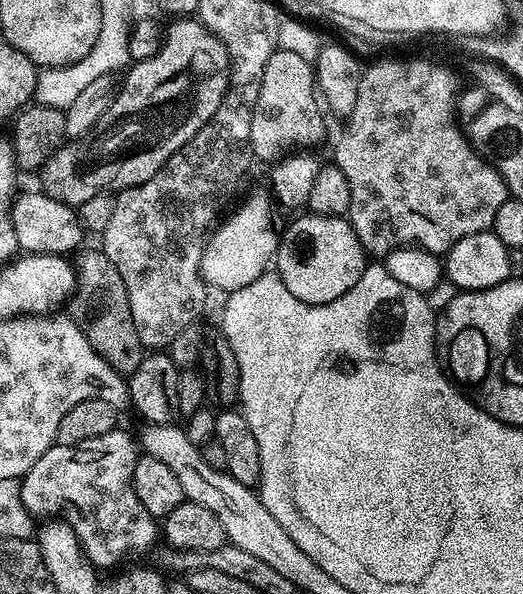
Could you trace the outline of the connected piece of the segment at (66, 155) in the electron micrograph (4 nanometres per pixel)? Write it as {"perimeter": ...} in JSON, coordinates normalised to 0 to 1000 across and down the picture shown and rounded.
{"perimeter":[[[337,30],[327,35],[331,39],[317,47],[317,66],[306,76],[306,88],[294,91],[277,101],[262,101],[243,116],[245,130],[228,143],[226,153],[214,163],[214,177],[203,185],[185,205],[161,229],[145,234],[132,234],[115,244],[99,264],[86,273],[80,295],[84,295],[84,311],[80,322],[92,330],[99,330],[107,337],[115,337],[122,343],[136,347],[157,345],[168,333],[191,325],[224,325],[235,323],[239,316],[254,316],[272,306],[279,306],[287,300],[294,300],[294,293],[302,293],[302,286],[331,263],[333,258],[348,246],[356,246],[356,239],[363,239],[363,232],[371,232],[371,226],[379,226],[379,219],[386,219],[386,212],[394,212],[394,205],[402,205],[402,199],[409,199],[409,192],[417,185],[417,178],[428,175],[428,160],[436,157],[436,93],[432,81],[424,77],[424,71],[417,71],[413,64],[403,61],[390,49],[388,40],[375,30]]]}

